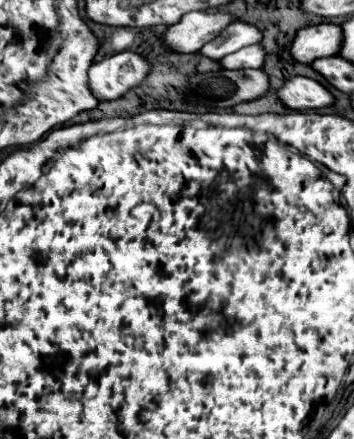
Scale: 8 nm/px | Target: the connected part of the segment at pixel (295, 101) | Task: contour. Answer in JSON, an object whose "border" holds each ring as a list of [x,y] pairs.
{"border":[[[307,76],[289,78],[277,96],[281,96],[281,102],[293,110],[317,110],[335,102],[333,94],[323,84]]]}

